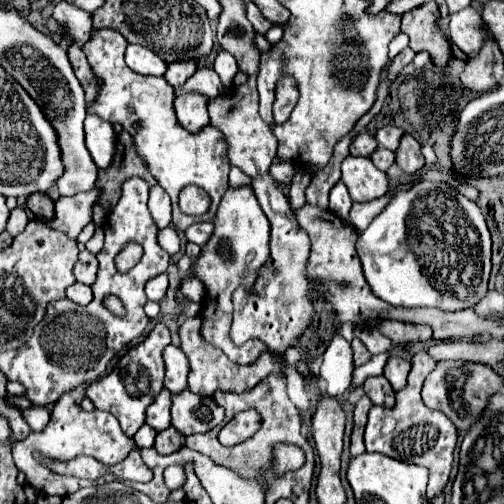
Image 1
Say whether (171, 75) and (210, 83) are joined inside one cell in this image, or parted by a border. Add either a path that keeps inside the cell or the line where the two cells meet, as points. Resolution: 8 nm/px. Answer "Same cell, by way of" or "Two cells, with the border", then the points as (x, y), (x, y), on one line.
Two cells, with the border (172, 90), (182, 86), (192, 74), (196, 73), (199, 66)

